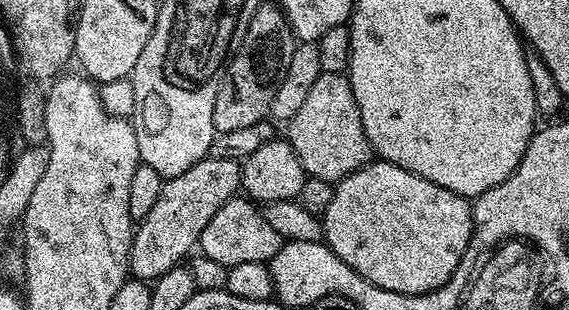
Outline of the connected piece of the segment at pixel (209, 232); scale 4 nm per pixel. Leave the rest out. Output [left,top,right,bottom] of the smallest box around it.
[199,196,282,268]

